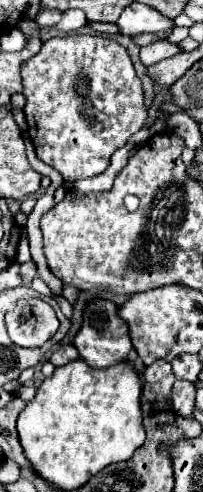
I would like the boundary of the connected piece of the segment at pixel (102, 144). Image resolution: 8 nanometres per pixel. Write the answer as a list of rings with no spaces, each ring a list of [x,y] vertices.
[[[68,35],[54,37],[42,43],[42,49],[22,67],[26,123],[36,145],[36,155],[46,165],[54,167],[64,181],[72,183],[100,175],[116,149],[124,147],[128,137],[138,133],[146,123],[148,111],[144,107],[144,93],[140,79],[122,45],[102,35]]]

